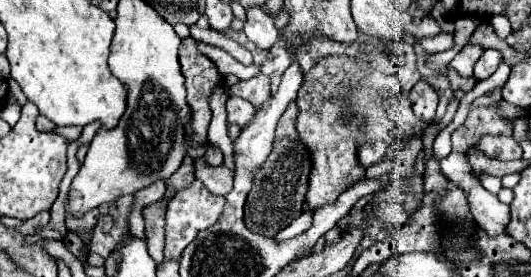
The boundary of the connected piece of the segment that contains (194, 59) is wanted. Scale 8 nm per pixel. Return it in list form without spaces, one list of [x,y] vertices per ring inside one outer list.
[[[187,37],[179,47],[179,63],[181,73],[185,77],[187,103],[193,111],[193,145],[203,145],[207,141],[207,129],[211,123],[209,95],[215,89],[215,83],[221,81],[215,65],[197,49],[197,41]]]

